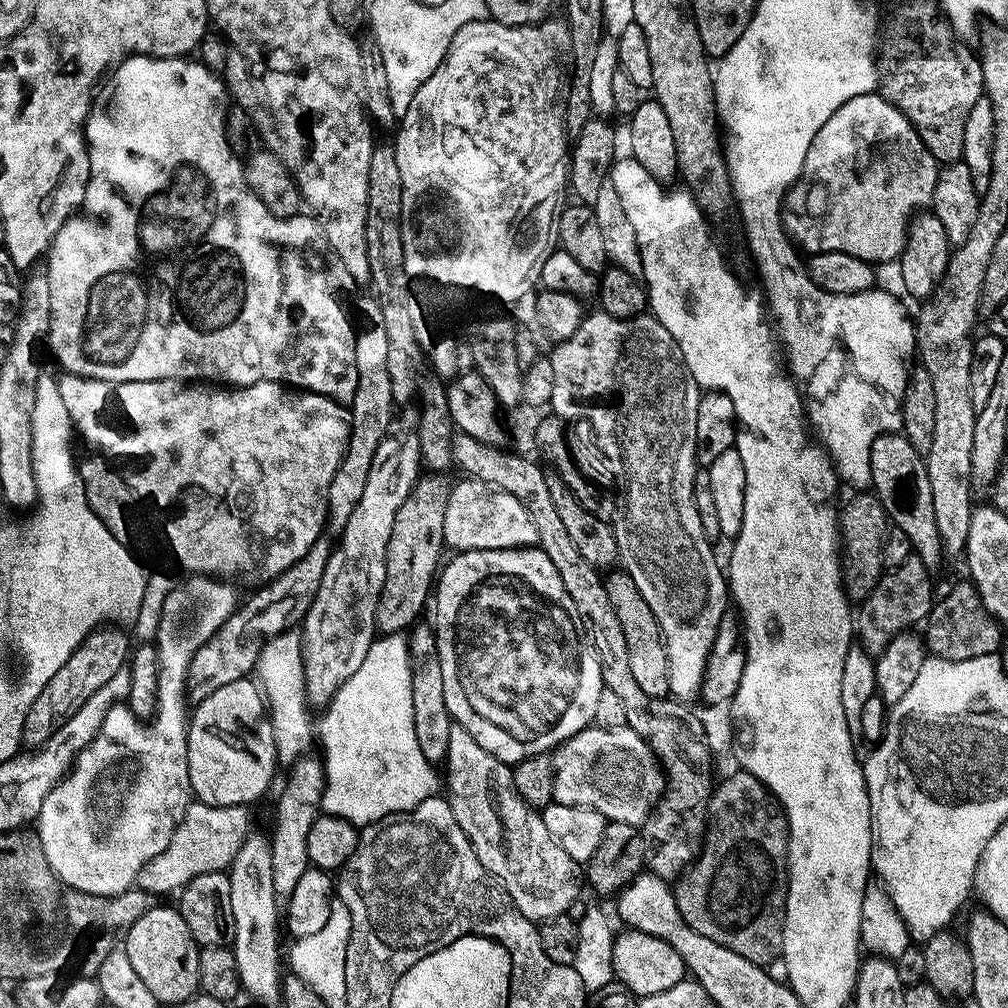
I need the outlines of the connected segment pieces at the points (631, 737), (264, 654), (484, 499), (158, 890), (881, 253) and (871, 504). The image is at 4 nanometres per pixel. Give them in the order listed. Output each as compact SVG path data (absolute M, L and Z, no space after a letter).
M589 726L584 728L578 734L572 736L570 739L565 740L564 743L559 745L552 756L554 775L552 779L552 796L553 801L564 806L582 806L583 808L596 809L604 816L607 821L622 822L623 824L640 826L651 815L652 810L656 807L657 801L660 800L661 794L664 792L664 771L660 767L660 763L652 752L649 744L641 738L633 728L629 726L620 727L618 730L606 730L605 728L597 728Z
M294 628L285 629L269 637L259 652L254 667L265 709L271 722L271 733L277 763L291 767L308 749L314 738L314 722L308 715L307 696L304 690L304 660L301 658L301 633Z
M460 478L448 490L446 518L444 519L444 543L453 553L474 550L502 550L532 546L537 543L536 531L528 519L526 506L514 498L514 494L501 492L486 482Z
M199 802L189 803L182 822L176 825L172 841L152 861L140 871L138 888L150 892L153 896L163 897L163 892L175 893L198 874L223 872L232 866L234 854L242 846L250 831L248 825L249 809L244 806L210 806Z
M879 91L867 92L858 98L850 98L850 102L843 104L829 118L826 126L822 126L818 130L818 134L814 134L814 142L808 151L808 157L804 163L802 174L796 179L796 185L790 188L784 197L784 230L808 254L813 252L854 254L854 258L867 260L873 266L881 266L880 264L886 263L887 260L892 260L892 262L899 261L900 256L904 252L904 242L908 238L909 223L914 214L927 209L931 205L932 199L934 198L934 190L936 189L936 179L939 176L940 168L938 167L938 162L930 154L930 150L926 150L922 138L918 138L918 134L914 130L912 123L893 104L886 102Z
M860 490L838 512L838 544L842 549L842 583L844 595L852 602L863 602L874 590L885 571L882 562L882 546L890 521L880 505L880 499L871 491Z

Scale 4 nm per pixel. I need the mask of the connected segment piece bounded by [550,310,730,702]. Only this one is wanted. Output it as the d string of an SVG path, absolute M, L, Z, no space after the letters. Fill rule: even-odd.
M596 310L593 316L592 313L585 315L573 336L559 341L553 348L556 349L550 353L554 366L551 411L556 414L584 412L596 435L590 466L600 470L603 482L617 490L610 525L619 563L634 578L634 586L642 590L642 598L646 598L654 618L658 618L668 659L669 693L681 702L692 702L695 696L697 699L701 695L708 655L722 618L730 608L730 589L721 561L719 564L712 553L713 541L706 538L702 518L698 518L694 506L694 478L698 471L695 427L702 389L694 382L694 374L690 374L686 358L678 350L678 342L674 342L670 330L651 314L619 320Z

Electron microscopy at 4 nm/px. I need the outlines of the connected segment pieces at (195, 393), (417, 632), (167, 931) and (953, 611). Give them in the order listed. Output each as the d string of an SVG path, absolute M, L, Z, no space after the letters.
M69 372L59 377L58 391L61 392L62 403L65 404L66 411L72 419L73 429L79 435L81 432L93 444L91 447L97 453L103 453L108 460L118 465L136 499L148 512L152 511L152 516L156 519L169 550L176 555L176 560L185 568L185 573L235 578L241 585L244 583L263 586L282 575L290 566L294 566L294 562L301 560L321 539L320 531L323 533L326 528L330 482L334 478L334 470L338 470L342 462L348 445L350 412L345 405L338 404L330 397L317 392L297 390L291 386L277 384L274 380L263 380L245 388L213 386L208 382L188 383L183 380L111 384L105 380L91 380Z
M424 622L417 623L407 633L408 661L410 662L410 698L414 698L414 735L418 738L418 746L422 749L422 758L426 758L433 766L445 759L449 745L450 728L453 718L446 710L442 683L442 658L438 654L436 633Z
M157 906L146 910L138 922L128 927L122 937L122 951L134 965L138 978L158 998L162 1006L170 1006L174 1002L186 1002L186 998L200 992L198 978L198 958L201 945L190 934L182 914L175 907Z
M969 579L956 583L952 590L940 601L933 605L924 622L925 632L922 632L927 651L937 659L950 661L968 661L970 658L995 655L1002 642L1001 623L995 617L980 611L979 595L975 584Z

